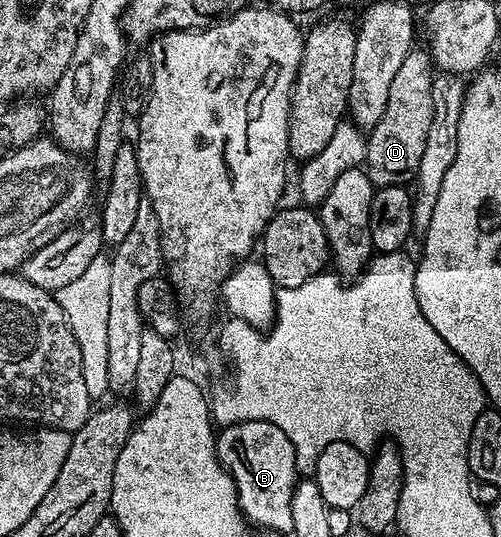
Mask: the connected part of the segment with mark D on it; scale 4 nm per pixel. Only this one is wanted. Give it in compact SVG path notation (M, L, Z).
M412 48L404 56L404 64L400 64L392 80L392 92L388 92L388 108L366 140L364 169L376 188L413 183L420 168L420 156L424 156L424 140L428 124L432 124L432 80L436 67L429 49L418 49Z

